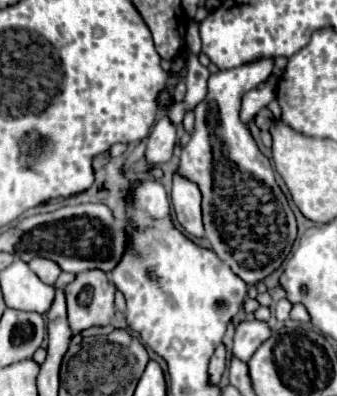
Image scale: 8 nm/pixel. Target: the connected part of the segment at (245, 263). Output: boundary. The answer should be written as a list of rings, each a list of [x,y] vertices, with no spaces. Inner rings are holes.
[[[261,58],[255,62],[241,64],[231,70],[223,70],[217,74],[211,74],[209,78],[209,92],[207,98],[197,104],[195,108],[195,132],[191,134],[189,144],[181,150],[177,174],[191,180],[199,186],[201,192],[201,208],[203,208],[203,224],[205,224],[205,238],[211,246],[211,250],[231,266],[231,270],[249,286],[269,276],[273,270],[277,270],[283,262],[283,256],[289,252],[291,244],[297,236],[297,224],[293,210],[287,204],[285,194],[275,182],[275,174],[271,168],[271,162],[259,152],[249,128],[239,120],[239,106],[241,96],[255,88],[257,84],[265,82],[273,70],[273,58]]]

